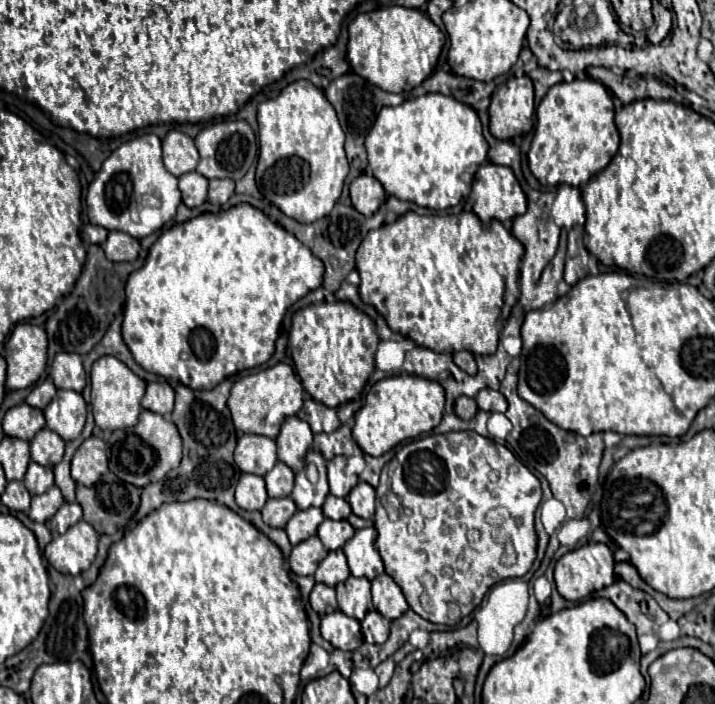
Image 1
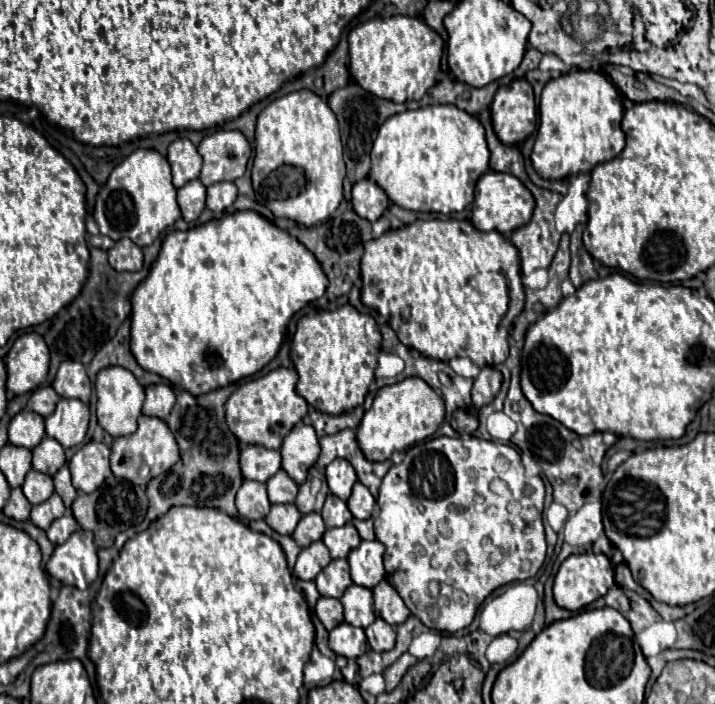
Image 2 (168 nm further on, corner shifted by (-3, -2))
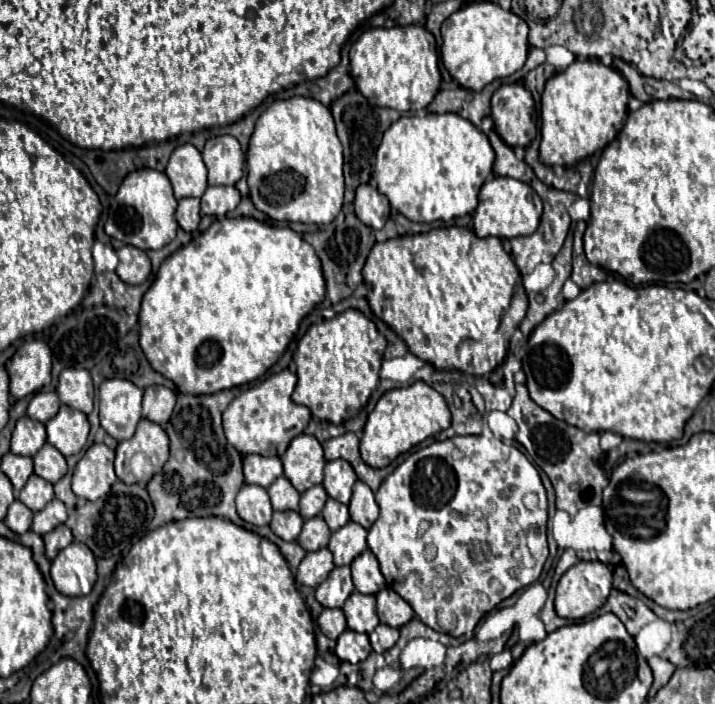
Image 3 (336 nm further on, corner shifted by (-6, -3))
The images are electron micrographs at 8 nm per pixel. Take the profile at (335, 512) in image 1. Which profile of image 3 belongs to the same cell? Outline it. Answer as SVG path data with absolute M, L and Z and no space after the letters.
M327 499L321 515L327 521L327 525L329 525L331 531L337 531L339 527L343 527L343 525L349 523L349 507L343 505L343 503L339 503L337 499Z

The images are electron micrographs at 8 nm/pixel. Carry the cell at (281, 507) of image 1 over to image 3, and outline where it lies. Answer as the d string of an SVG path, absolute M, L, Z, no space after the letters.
M275 511L271 529L285 541L297 541L303 525L303 517L297 511Z

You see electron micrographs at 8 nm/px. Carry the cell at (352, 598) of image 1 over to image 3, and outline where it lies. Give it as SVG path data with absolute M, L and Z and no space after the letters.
M355 591L347 603L343 605L345 617L347 617L347 627L359 633L371 633L379 625L377 617L377 607L375 607L375 597L373 595L363 595Z

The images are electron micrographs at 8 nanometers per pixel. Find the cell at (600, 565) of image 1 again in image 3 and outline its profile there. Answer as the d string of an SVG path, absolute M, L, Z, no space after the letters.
M579 561L563 573L555 593L555 611L565 619L595 613L609 597L613 571L601 561Z

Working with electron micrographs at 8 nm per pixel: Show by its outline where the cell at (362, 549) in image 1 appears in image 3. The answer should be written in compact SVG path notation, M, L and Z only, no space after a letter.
M371 549L363 551L363 555L355 557L351 563L351 571L353 571L353 583L355 589L359 593L369 593L375 595L381 589L385 589L385 579L379 567L379 561L375 559L375 553Z

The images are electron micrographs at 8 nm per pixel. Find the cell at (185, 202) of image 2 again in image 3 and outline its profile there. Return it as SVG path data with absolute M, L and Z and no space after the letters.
M185 197L179 201L175 217L177 217L177 223L181 225L183 231L195 231L199 227L199 221L201 221L199 203L201 203L199 197Z

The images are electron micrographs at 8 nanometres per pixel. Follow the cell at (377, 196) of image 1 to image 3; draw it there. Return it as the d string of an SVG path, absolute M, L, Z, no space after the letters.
M359 185L355 193L355 215L369 227L381 229L389 217L389 201L371 185Z

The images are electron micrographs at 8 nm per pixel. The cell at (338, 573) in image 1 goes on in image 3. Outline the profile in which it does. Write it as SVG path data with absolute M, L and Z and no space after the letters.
M347 565L335 567L329 577L317 587L317 601L323 607L343 607L345 599L355 591L351 581L351 569Z

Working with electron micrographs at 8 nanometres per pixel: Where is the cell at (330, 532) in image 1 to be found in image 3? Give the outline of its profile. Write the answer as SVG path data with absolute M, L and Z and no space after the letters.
M349 521L345 527L331 533L331 541L327 547L333 553L333 563L337 567L349 565L357 555L367 549L367 531L359 523Z

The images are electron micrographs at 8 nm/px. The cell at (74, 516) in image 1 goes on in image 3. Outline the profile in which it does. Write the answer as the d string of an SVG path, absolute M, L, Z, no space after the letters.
M59 525L55 531L43 535L43 541L45 541L47 557L53 561L59 551L63 551L67 545L73 543L73 533L71 533L71 529L67 525Z

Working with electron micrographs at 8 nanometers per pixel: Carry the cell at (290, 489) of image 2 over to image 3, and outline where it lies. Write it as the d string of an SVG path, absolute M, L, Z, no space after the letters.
M279 477L275 483L271 483L267 491L275 511L287 511L299 507L299 491L291 485L287 477Z

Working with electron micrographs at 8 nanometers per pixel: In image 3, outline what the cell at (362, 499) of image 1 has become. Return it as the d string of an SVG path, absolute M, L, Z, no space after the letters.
M357 481L355 487L353 487L349 513L351 513L351 519L365 529L369 529L379 515L379 507L375 503L373 491L363 481Z

